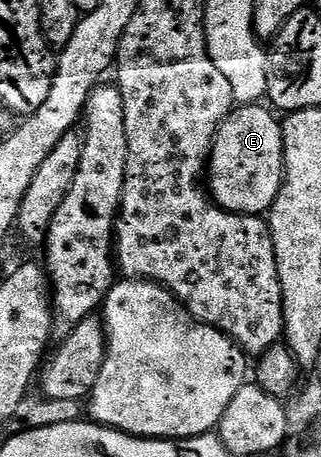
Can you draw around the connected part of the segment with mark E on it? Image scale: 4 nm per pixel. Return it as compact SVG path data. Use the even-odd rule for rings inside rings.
M239 104L219 125L209 155L209 194L216 206L233 214L252 216L263 216L270 211L283 183L283 127L274 116L266 105Z

